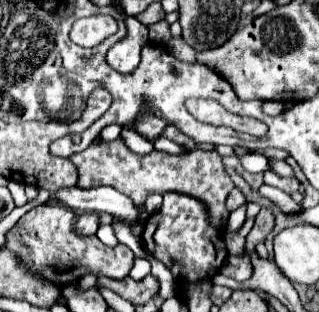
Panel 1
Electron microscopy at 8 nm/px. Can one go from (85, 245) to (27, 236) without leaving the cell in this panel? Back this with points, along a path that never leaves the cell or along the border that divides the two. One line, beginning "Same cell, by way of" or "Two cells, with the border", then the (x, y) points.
Same cell, by way of (30, 239)

